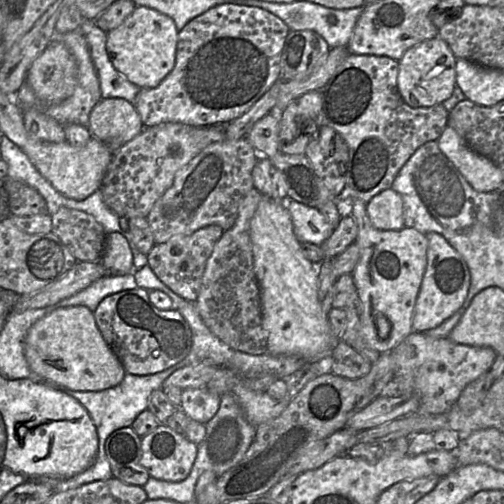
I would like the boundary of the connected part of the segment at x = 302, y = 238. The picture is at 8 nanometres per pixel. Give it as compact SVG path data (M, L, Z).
M289 199L286 207L290 213L295 236L302 243L320 246L334 232L320 210Z

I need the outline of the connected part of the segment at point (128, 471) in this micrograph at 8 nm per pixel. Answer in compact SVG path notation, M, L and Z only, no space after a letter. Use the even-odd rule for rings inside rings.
M129 427L111 433L105 441L105 453L113 477L128 485L143 487L150 478L141 465L141 437Z

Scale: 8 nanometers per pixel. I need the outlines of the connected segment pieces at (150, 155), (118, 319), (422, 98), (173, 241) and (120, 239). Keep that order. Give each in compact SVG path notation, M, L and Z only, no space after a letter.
M161 123L144 128L132 140L113 151L100 187L105 204L119 217L147 218L155 202L172 186L176 172L205 147L224 139L225 126Z
M144 288L105 297L94 317L105 342L129 374L144 376L164 371L182 361L192 347L192 332L185 318L175 309L155 307L149 299L149 290Z
M438 36L405 51L399 60L397 85L406 104L412 108L431 107L449 99L456 86L456 60L448 44Z
M209 225L191 235L174 236L167 242L155 244L147 255L147 265L175 294L189 302L195 302L200 292L207 260L223 232L220 226Z
M121 233L107 234L101 262L109 274L127 274L133 271L132 251Z

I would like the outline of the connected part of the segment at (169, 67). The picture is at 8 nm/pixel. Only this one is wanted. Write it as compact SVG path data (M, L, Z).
M136 6L117 28L106 32L106 49L114 67L142 88L155 88L173 70L179 31L173 19L154 9Z

